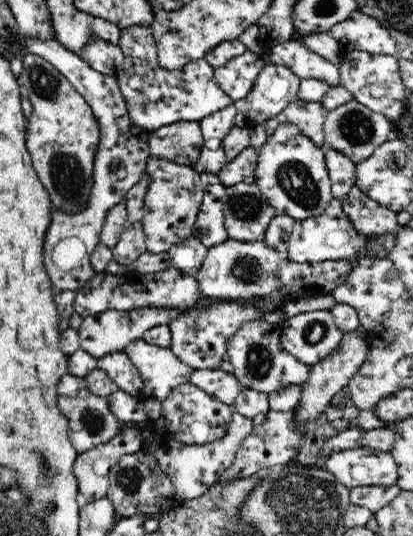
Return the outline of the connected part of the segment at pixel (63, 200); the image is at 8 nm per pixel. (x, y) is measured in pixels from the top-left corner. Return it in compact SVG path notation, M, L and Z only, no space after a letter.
M32 54L23 56L24 71L18 76L19 92L28 94L34 111L27 121L26 147L32 155L34 169L38 171L40 182L49 193L51 202L56 208L68 214L81 212L88 203L92 187L94 187L94 158L100 143L100 128L98 120L92 114L92 108L87 101L74 89L74 86L57 69L47 63L43 57Z

